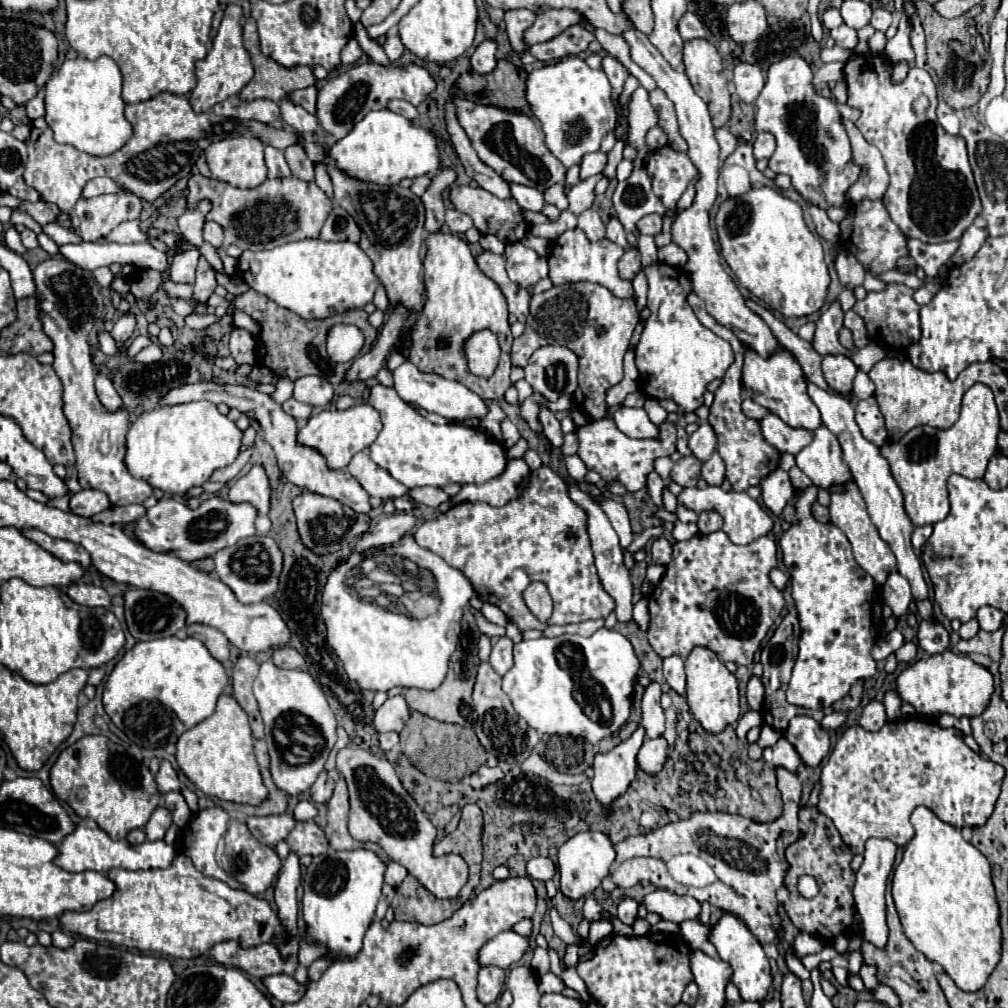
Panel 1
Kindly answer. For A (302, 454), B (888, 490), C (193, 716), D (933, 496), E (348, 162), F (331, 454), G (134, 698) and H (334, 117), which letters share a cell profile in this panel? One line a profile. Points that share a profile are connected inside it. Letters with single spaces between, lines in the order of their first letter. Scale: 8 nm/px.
A
B
C G
D
E
F
H

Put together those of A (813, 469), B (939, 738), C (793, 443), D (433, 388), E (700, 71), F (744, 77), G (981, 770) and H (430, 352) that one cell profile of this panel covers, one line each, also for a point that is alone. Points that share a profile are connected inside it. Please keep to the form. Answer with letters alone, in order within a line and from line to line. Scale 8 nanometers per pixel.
A
B G
C
D
E
F
H

